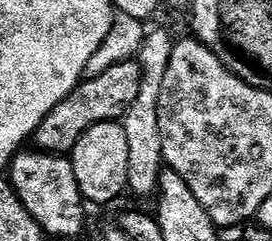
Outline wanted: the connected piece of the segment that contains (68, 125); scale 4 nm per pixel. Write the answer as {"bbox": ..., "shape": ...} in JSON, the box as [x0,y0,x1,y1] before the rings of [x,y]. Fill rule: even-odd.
{"bbox":[33,59,143,154],"shape":[[[132,59],[117,62],[107,71],[101,72],[101,75],[80,81],[68,97],[61,99],[61,103],[57,103],[57,107],[53,107],[53,111],[49,111],[45,119],[41,119],[33,138],[34,144],[39,144],[36,146],[44,153],[71,154],[77,139],[81,139],[81,135],[85,135],[89,127],[122,118],[133,99],[137,99],[137,91],[141,91],[142,74],[143,68],[138,60]]]}

